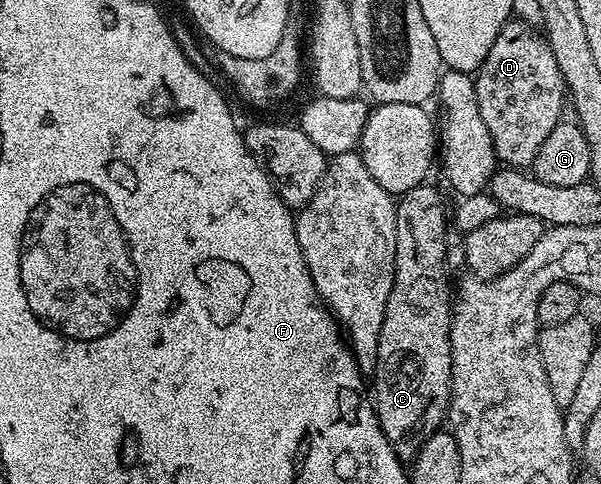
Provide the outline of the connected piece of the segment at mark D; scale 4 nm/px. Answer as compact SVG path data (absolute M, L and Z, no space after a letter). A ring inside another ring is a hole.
M510 19L499 31L495 43L491 43L491 51L487 51L487 59L477 69L477 102L479 115L483 115L483 123L487 123L487 131L491 131L491 143L495 147L498 158L525 157L532 159L543 147L543 139L555 131L555 127L563 120L564 109L567 109L567 90L565 77L559 71L559 63L555 63L555 55L549 46L549 40L540 32L537 33L532 24L520 19Z

